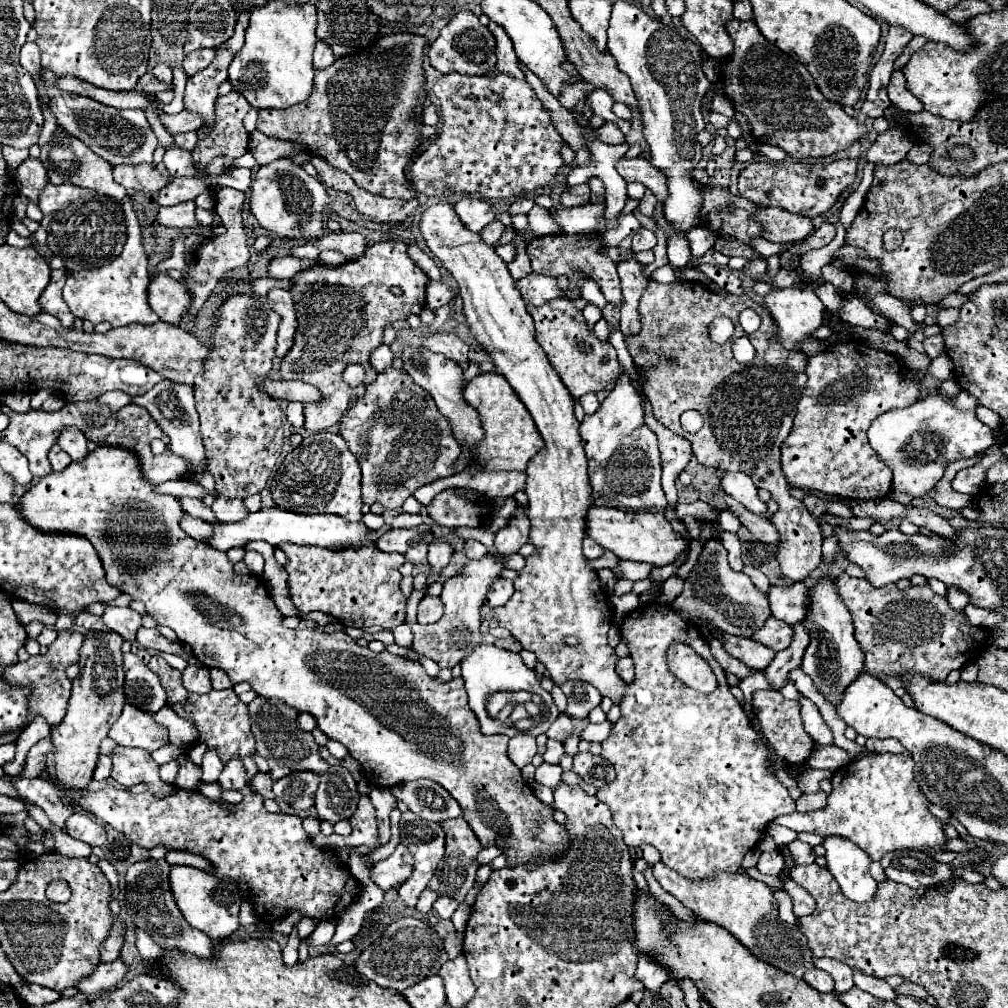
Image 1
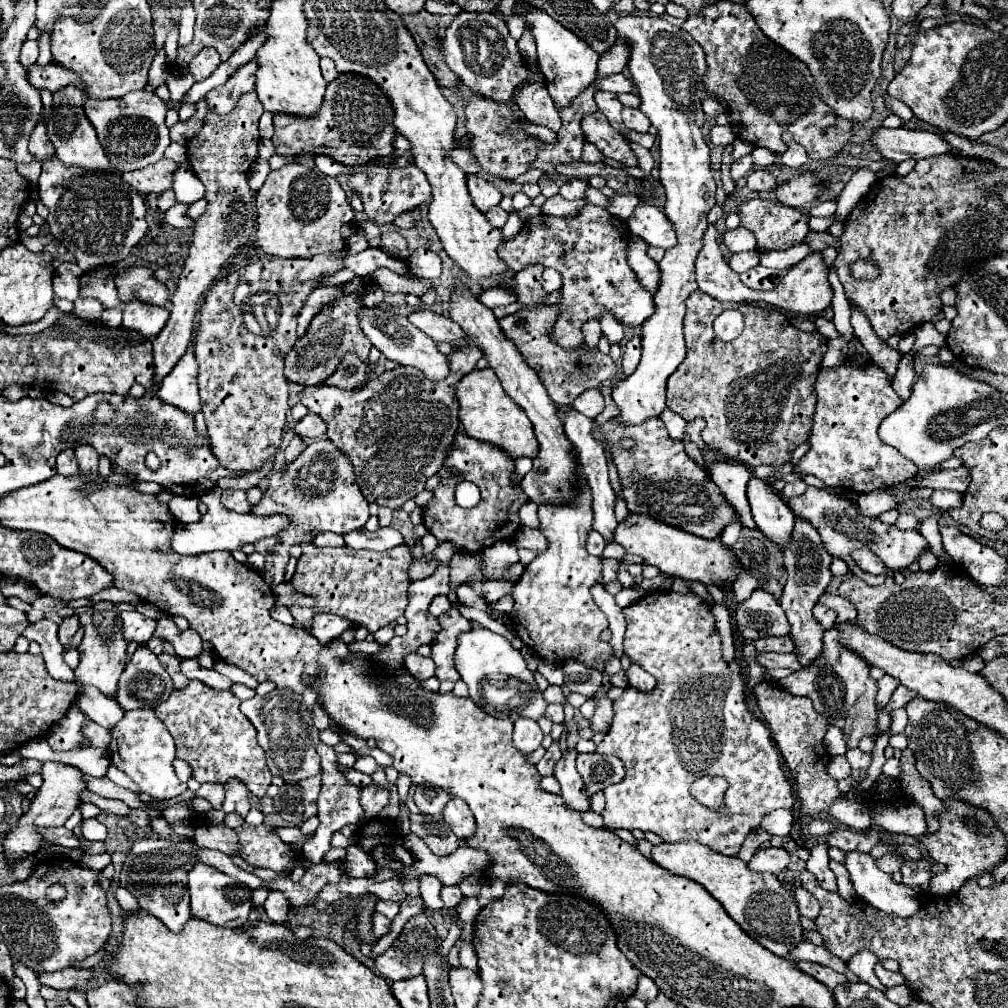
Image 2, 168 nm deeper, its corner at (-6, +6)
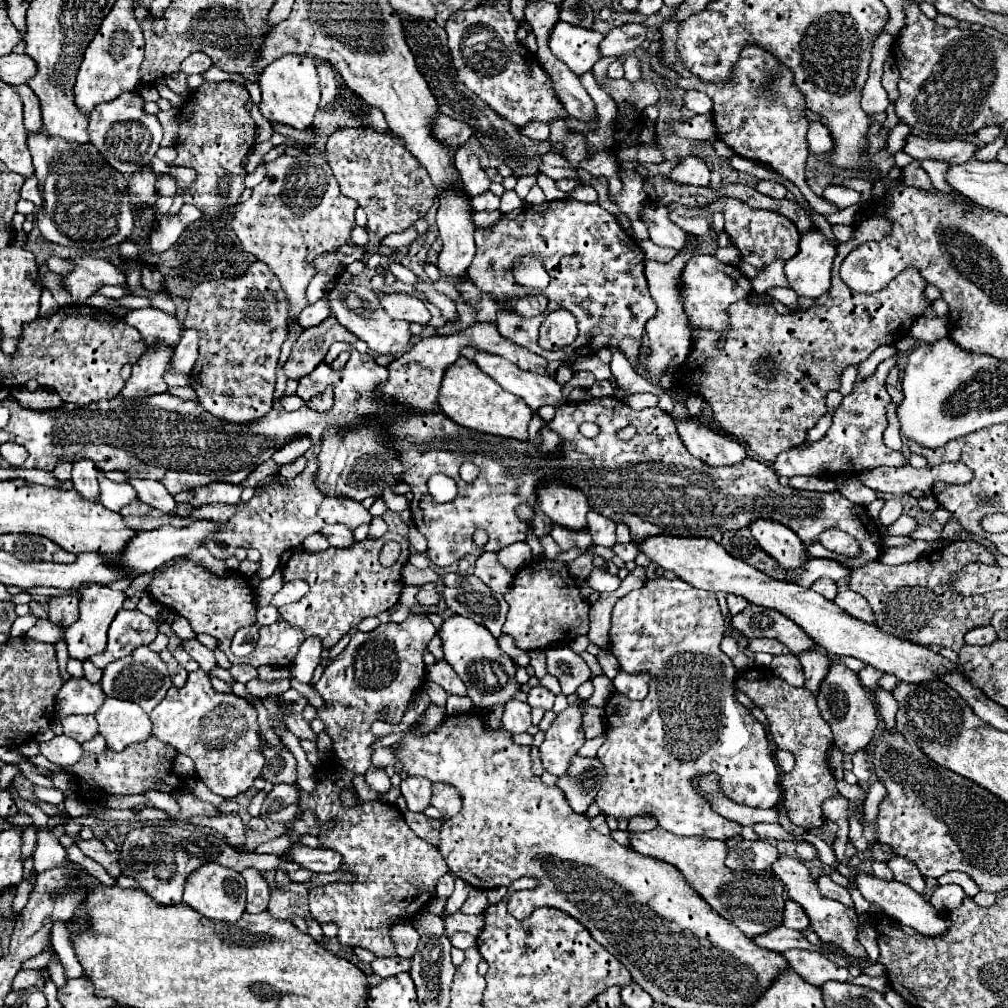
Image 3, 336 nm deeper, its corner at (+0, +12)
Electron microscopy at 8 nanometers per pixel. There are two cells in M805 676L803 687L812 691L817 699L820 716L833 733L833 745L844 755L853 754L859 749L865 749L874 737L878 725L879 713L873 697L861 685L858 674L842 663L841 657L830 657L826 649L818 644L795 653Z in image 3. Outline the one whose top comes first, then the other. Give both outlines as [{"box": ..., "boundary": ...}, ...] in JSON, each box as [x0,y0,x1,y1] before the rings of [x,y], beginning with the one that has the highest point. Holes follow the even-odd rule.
[{"box":[795,644,832,694],"boundary":[[[818,644],[795,653],[795,657],[801,664],[805,676],[805,684],[803,687],[812,691],[812,694],[818,692],[819,683],[823,676],[827,673],[827,668],[830,666],[832,657],[826,649],[819,647]]]},{"box":[815,657,879,755],"boundary":[[[832,657],[827,673],[819,683],[815,697],[820,716],[832,728],[833,745],[838,747],[844,755],[865,749],[870,744],[879,722],[877,705],[873,697],[861,685],[858,674],[846,667],[842,663],[841,657]]]}]

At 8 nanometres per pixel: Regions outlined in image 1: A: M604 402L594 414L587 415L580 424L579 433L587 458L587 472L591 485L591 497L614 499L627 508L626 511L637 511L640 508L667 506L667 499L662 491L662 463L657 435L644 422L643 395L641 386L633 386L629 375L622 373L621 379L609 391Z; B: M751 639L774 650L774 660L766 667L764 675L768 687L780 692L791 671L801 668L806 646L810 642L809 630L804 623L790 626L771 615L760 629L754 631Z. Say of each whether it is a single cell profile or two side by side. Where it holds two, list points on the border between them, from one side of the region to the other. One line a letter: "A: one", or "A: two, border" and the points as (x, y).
A: one
B: two, border (793, 626), (793, 636), (790, 644), (786, 648), (775, 652)

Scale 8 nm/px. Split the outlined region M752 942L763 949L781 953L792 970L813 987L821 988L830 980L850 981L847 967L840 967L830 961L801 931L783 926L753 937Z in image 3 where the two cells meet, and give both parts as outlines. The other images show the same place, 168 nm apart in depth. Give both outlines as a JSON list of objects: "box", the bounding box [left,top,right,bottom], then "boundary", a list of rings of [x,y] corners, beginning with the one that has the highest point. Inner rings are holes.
[{"box":[752,926,817,954],"boundary":[[[786,926],[768,931],[759,937],[753,937],[752,942],[758,947],[781,954],[790,949],[817,951],[801,931],[795,931]]]},{"box":[782,949,850,988],"boundary":[[[790,949],[782,953],[786,962],[801,975],[807,983],[816,988],[821,988],[826,981],[850,981],[847,967],[838,966],[830,961],[828,957],[817,951],[806,951],[799,949]]]}]

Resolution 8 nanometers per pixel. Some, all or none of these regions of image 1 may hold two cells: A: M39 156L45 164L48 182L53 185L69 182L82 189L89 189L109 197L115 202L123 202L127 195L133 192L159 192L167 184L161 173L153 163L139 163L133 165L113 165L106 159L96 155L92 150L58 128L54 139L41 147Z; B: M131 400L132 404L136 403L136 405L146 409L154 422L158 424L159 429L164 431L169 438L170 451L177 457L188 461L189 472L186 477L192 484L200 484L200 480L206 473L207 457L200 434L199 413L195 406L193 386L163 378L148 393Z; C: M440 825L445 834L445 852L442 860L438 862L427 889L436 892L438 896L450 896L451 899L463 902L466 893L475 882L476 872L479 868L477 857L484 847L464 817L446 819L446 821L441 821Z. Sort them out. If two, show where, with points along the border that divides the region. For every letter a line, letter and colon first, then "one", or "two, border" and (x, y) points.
A: two, border (113, 166), (112, 176), (125, 188), (128, 194)
B: one
C: one

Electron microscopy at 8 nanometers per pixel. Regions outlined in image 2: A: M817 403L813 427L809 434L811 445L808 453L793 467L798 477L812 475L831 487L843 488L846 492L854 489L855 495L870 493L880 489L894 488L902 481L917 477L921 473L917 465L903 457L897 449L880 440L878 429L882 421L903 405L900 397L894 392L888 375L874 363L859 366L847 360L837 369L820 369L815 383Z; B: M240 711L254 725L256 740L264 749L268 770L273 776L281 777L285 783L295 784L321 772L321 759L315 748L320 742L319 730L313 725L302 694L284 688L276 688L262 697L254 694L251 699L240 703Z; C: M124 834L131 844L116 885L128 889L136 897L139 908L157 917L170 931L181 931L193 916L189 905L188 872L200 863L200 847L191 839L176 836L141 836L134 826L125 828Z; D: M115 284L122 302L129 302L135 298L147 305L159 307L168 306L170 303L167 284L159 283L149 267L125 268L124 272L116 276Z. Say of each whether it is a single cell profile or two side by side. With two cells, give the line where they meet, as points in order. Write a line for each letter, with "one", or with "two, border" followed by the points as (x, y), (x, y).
A: one
B: one
C: one
D: one

